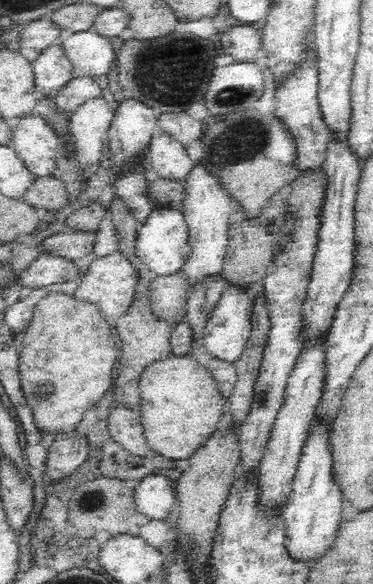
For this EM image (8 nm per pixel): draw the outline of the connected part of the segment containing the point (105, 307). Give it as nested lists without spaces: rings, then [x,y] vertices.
[[[118,250],[108,256],[93,260],[87,272],[78,282],[73,295],[78,300],[86,300],[97,304],[101,313],[114,322],[124,316],[132,306],[138,279],[139,275],[135,270],[135,265]]]

